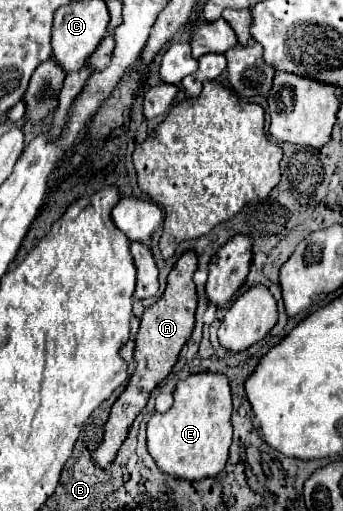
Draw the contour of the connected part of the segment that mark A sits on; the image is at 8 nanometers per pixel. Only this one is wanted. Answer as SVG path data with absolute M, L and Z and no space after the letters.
M186 251L178 263L174 265L174 269L168 275L168 285L166 291L162 293L160 301L156 301L150 309L146 309L140 317L140 331L136 337L136 349L134 349L134 357L136 357L136 371L130 377L126 389L122 391L122 395L114 401L112 411L110 411L110 419L106 423L106 433L104 433L104 441L102 445L94 451L92 459L98 467L108 467L114 459L116 453L120 449L120 445L124 443L128 429L132 425L132 421L136 419L136 415L144 409L144 405L148 403L150 393L158 387L158 383L168 377L168 373L172 371L180 349L186 345L186 341L190 339L190 333L194 329L194 313L196 313L196 305L198 305L198 295L196 295L196 285L192 281L194 271L198 267L198 257L194 251Z

